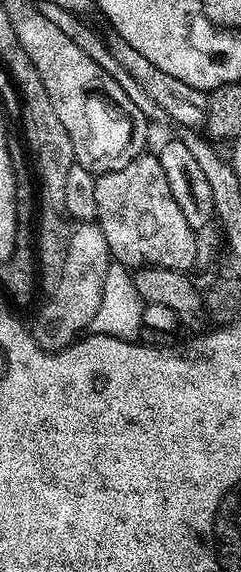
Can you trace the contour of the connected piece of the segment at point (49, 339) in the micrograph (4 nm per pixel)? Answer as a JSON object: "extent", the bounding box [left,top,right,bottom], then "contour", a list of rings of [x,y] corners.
{"extent":[31,224,112,352],"contour":[[[83,224],[72,231],[61,278],[51,292],[53,298],[46,302],[35,324],[31,326],[35,342],[39,347],[48,352],[63,350],[90,327],[97,309],[101,306],[101,292],[112,260],[98,225]]]}

